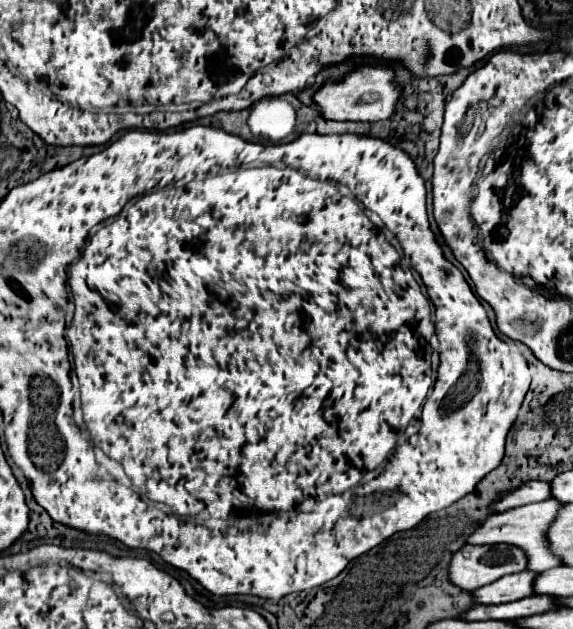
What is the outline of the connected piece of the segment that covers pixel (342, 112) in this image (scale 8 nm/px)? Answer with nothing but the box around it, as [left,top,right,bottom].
[313,64,401,122]

